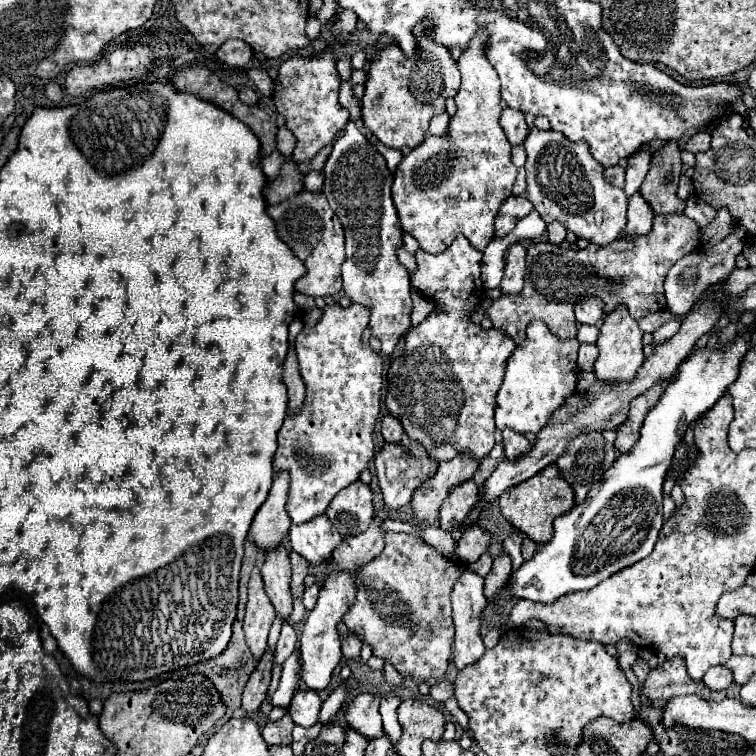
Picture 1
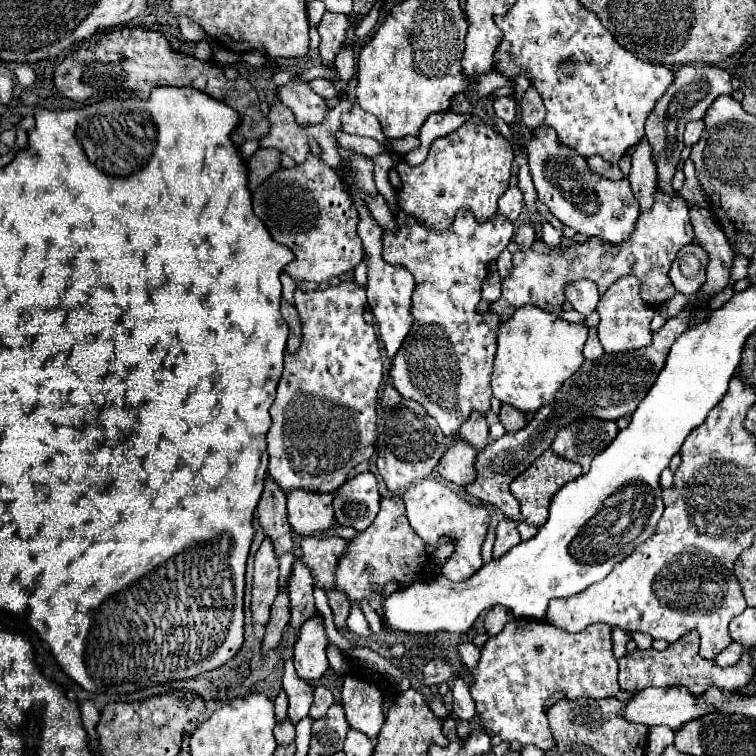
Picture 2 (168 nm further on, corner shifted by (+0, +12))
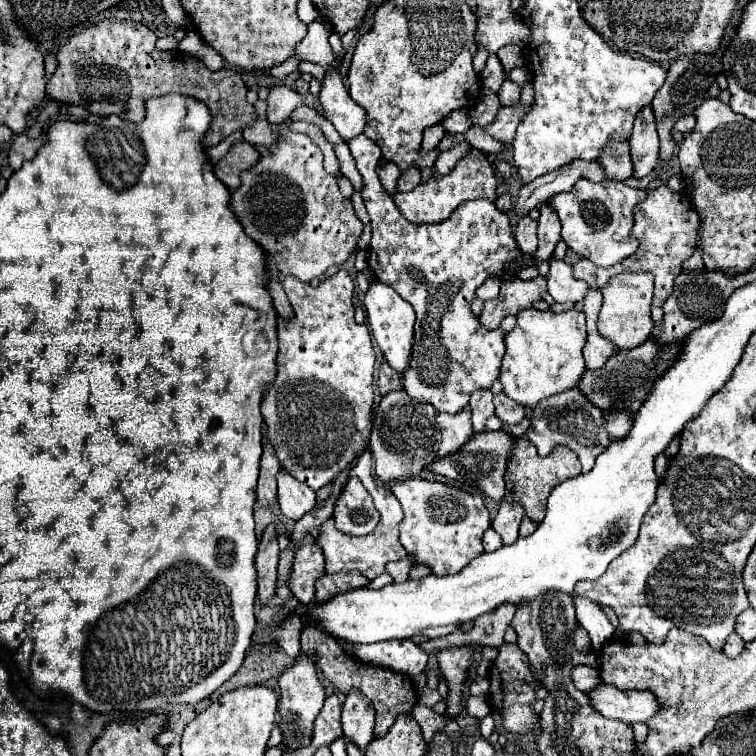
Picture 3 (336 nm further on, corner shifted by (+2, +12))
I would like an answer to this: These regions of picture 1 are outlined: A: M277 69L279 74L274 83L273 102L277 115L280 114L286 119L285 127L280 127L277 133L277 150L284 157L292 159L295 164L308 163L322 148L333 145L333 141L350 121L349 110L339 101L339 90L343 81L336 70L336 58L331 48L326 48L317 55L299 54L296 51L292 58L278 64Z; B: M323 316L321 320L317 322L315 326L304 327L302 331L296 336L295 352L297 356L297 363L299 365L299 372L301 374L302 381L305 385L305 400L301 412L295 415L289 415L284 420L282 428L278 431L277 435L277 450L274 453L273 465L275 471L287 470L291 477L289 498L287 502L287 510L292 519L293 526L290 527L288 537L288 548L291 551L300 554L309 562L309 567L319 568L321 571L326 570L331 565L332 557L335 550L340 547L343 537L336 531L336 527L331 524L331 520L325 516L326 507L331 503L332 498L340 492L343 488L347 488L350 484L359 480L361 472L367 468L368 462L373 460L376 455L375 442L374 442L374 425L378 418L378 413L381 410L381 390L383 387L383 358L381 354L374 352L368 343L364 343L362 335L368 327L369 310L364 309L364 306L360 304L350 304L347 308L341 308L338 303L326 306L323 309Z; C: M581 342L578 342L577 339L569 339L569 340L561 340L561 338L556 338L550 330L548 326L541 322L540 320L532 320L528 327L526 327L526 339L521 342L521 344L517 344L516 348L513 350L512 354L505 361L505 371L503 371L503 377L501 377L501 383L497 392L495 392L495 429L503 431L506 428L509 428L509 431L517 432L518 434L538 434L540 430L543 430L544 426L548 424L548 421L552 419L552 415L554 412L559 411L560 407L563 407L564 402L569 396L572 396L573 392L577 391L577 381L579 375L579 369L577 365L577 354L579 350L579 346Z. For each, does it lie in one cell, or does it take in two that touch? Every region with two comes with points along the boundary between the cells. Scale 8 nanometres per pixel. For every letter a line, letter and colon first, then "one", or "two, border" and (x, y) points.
A: two, border (285, 127), (291, 131), (296, 141), (290, 157)
B: two, border (324, 515), (318, 515), (305, 523), (293, 525)
C: one

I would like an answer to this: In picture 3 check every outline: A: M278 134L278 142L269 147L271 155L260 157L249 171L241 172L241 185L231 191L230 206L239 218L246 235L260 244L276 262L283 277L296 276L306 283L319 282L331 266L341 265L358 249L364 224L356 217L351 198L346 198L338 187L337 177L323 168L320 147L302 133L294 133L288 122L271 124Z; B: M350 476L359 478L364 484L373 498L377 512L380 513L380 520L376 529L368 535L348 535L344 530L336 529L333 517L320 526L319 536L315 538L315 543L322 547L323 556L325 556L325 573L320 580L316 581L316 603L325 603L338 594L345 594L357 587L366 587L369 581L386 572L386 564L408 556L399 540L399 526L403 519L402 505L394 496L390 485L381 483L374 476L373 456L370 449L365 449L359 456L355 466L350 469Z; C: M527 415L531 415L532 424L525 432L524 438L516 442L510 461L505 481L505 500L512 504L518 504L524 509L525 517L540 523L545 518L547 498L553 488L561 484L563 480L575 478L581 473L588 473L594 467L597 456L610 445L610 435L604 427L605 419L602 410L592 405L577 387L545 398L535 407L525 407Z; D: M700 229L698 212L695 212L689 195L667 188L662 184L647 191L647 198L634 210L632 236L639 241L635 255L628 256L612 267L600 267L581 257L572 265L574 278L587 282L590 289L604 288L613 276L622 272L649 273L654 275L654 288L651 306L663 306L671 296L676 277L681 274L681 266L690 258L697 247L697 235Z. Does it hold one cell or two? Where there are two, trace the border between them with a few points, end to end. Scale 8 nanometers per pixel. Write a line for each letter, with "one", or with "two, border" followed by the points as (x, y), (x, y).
A: one
B: two, border (325, 573), (355, 570), (368, 581)
C: two, border (526, 436), (536, 451), (543, 456), (557, 445), (566, 445), (578, 458), (581, 472)
D: one

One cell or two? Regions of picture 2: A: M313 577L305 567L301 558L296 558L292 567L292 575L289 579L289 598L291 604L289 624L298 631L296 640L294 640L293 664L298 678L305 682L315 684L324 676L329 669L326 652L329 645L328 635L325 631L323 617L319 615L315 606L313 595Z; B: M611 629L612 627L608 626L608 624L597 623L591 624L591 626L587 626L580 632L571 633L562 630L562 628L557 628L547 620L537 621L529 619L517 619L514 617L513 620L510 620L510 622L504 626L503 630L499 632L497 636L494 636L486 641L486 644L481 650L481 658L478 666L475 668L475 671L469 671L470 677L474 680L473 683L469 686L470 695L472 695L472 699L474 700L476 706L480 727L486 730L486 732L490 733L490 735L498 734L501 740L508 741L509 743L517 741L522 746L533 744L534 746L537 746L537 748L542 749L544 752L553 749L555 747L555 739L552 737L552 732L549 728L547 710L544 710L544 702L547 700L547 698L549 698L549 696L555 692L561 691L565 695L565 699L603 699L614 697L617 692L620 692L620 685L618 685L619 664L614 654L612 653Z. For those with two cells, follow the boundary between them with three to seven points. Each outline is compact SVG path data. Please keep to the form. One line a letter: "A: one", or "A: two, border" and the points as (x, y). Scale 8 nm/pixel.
A: two, border (318, 615), (307, 620), (298, 631)
B: one

